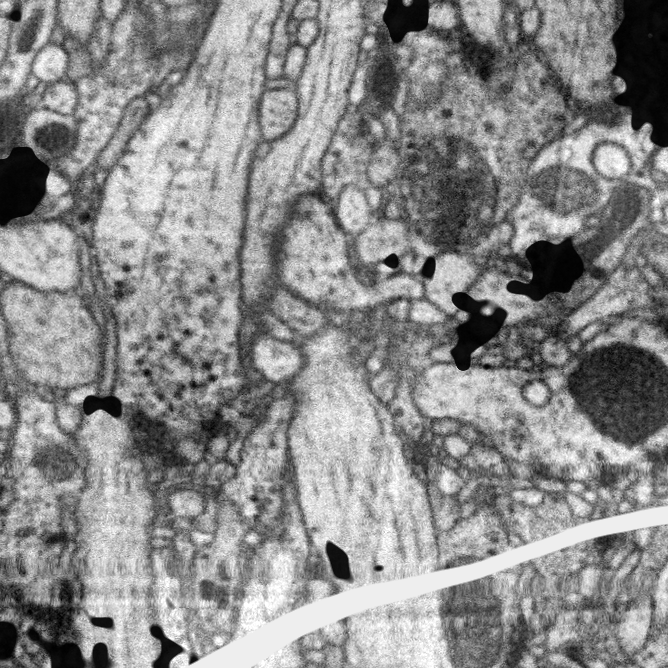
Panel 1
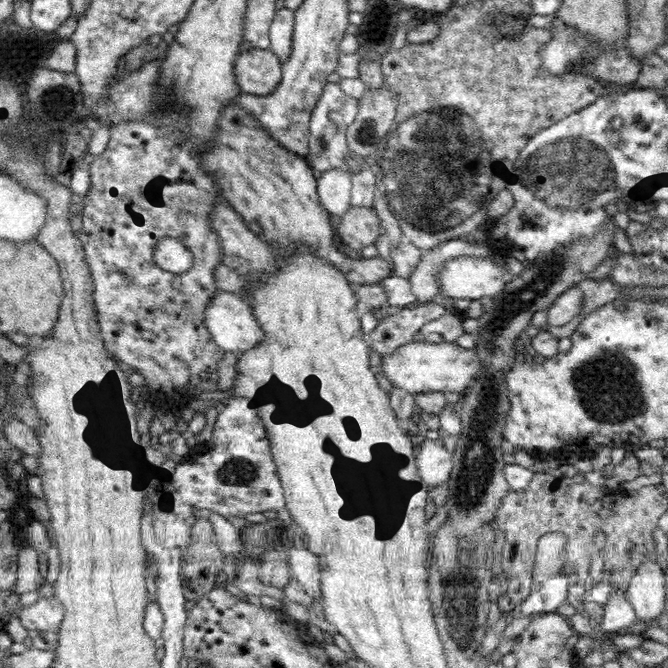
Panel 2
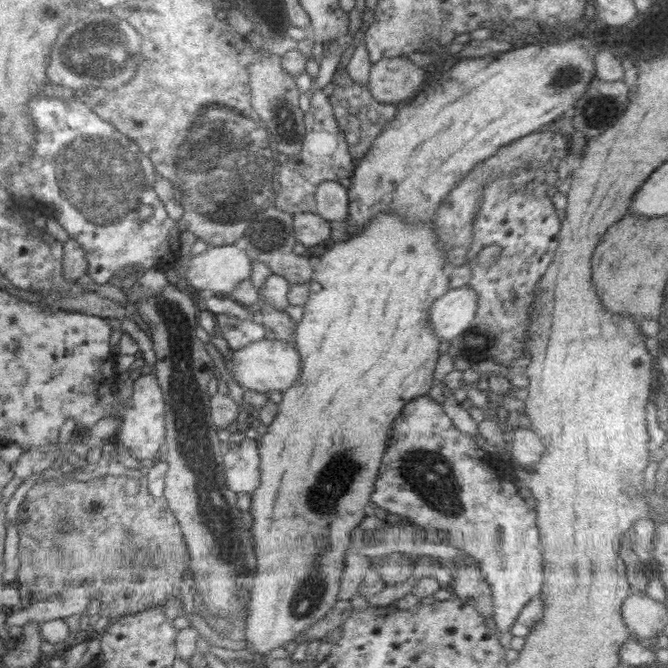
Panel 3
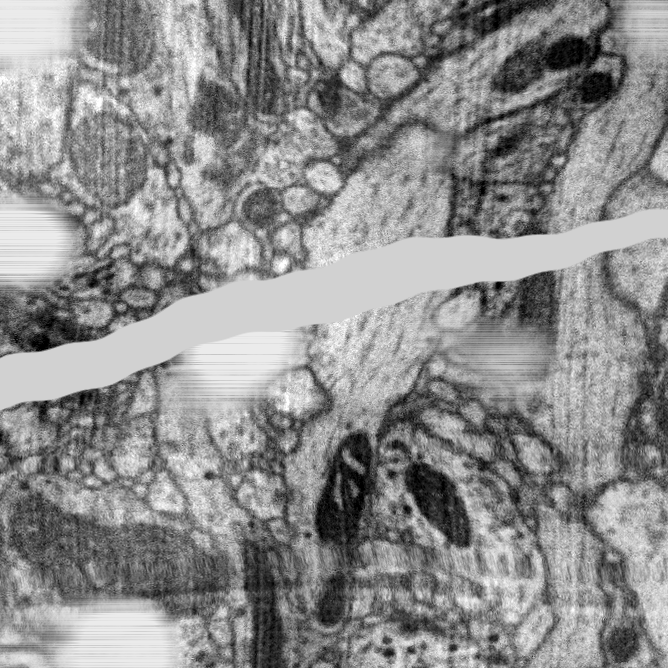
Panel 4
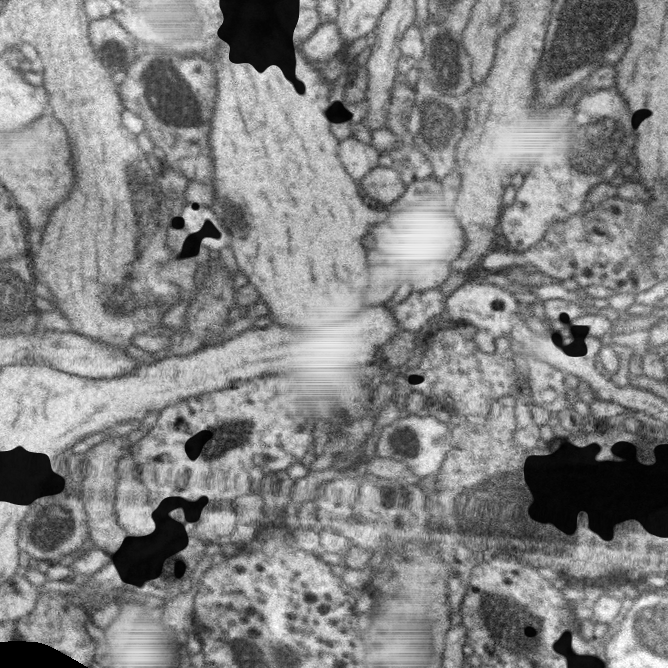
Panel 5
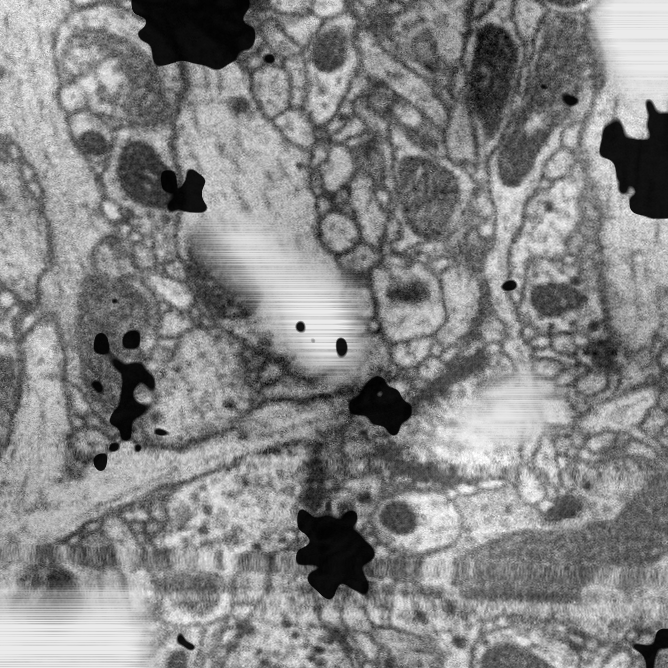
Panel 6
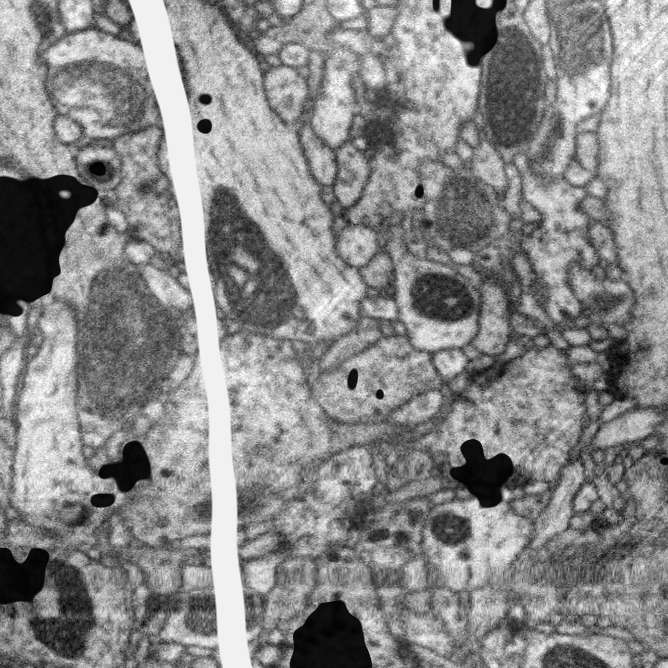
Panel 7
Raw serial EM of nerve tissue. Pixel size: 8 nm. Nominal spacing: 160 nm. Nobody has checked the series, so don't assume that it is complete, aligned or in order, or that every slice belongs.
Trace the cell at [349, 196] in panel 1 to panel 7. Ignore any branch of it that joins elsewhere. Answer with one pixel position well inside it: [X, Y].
[358, 244]

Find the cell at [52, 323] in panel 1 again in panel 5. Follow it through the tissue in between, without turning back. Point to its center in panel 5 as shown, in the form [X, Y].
[36, 165]

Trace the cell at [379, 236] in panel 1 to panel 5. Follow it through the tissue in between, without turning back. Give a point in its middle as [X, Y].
[383, 186]

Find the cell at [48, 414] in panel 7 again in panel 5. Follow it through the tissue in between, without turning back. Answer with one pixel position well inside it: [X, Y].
[28, 414]

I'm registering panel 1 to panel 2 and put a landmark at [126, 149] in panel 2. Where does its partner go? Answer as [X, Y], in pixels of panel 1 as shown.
[139, 187]

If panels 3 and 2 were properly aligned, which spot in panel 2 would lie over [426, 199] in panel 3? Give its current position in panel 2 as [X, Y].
[237, 188]

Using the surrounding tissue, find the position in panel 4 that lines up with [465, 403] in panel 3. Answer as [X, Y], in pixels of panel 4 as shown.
[450, 407]

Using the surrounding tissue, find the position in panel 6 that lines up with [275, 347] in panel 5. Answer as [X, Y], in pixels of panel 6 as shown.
[273, 423]

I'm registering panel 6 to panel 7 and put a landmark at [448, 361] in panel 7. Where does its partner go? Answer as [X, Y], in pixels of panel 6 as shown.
[405, 361]

